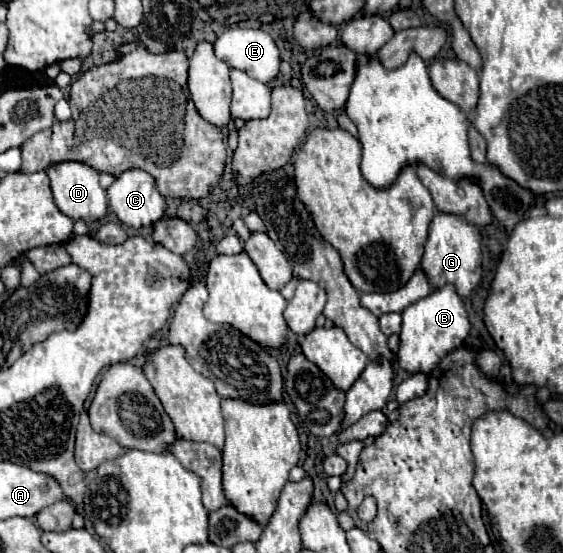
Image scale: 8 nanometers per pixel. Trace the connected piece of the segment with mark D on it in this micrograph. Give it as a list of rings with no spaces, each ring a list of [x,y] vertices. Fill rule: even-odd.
[[[61,162],[47,168],[47,174],[51,178],[51,192],[55,198],[55,204],[63,214],[67,214],[71,220],[81,220],[85,224],[95,222],[107,214],[107,194],[99,186],[99,172],[95,172],[91,166],[81,162]]]

